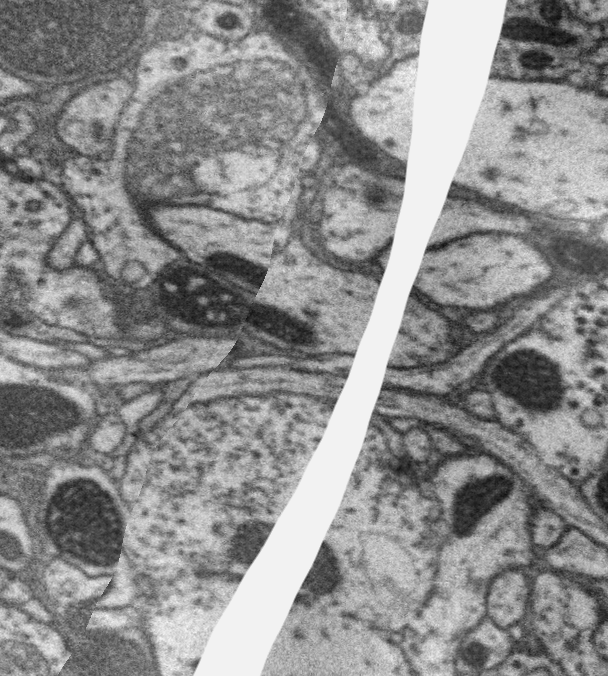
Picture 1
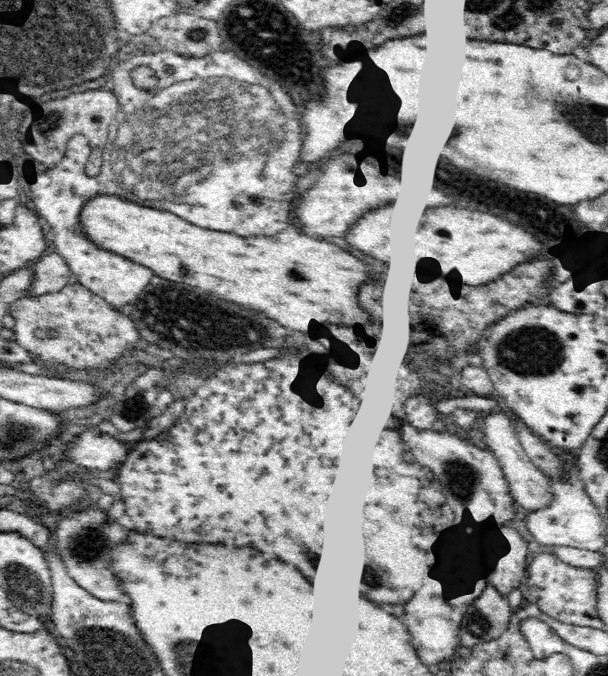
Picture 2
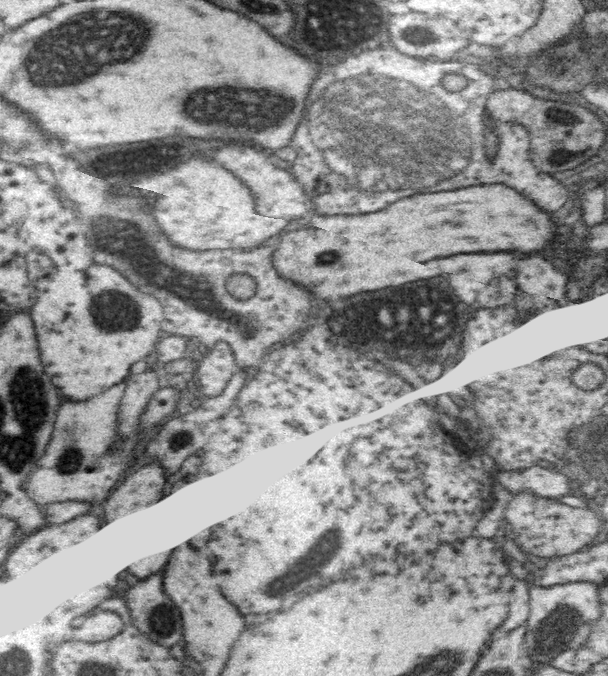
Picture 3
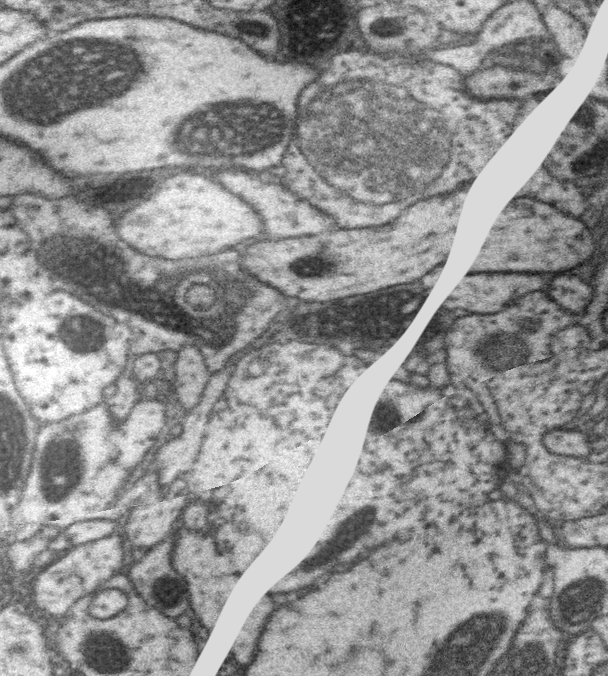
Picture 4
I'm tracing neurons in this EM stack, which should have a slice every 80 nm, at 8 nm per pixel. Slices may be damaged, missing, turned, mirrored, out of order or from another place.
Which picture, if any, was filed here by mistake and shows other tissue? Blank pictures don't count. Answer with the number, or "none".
none

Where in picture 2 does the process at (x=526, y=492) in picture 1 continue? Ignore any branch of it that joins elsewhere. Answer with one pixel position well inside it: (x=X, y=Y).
(x=475, y=492)

